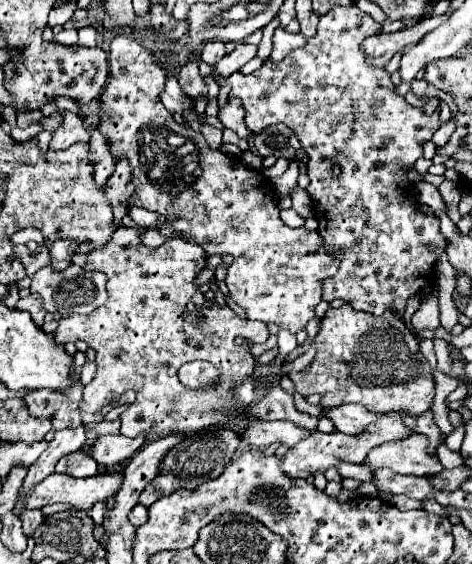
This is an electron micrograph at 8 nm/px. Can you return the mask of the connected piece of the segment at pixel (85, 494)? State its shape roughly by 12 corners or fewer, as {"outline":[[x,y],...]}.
{"outline":[[52,474],[32,488],[32,510],[70,502],[90,510],[116,496],[120,474]]}

